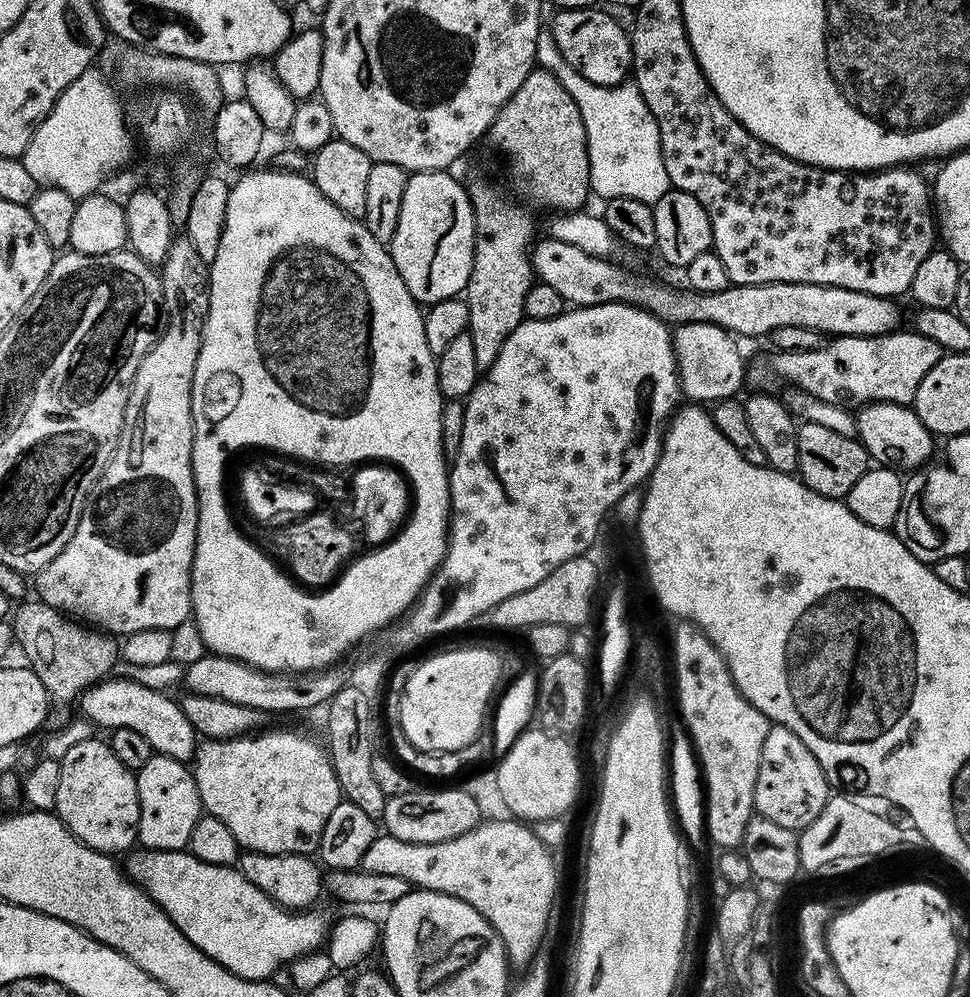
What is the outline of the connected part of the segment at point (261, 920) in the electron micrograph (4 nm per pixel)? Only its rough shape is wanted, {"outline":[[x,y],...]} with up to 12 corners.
{"outline":[[140,850],[126,871],[198,950],[266,980],[326,940],[235,867]]}

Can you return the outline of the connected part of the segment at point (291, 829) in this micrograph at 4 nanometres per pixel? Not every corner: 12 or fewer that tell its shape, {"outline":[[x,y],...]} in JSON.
{"outline":[[300,732],[205,739],[203,811],[241,849],[315,853],[342,799]]}

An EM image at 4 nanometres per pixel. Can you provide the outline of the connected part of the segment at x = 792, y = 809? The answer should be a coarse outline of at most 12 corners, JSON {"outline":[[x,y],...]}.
{"outline":[[780,724],[762,742],[755,815],[803,830],[830,785]]}

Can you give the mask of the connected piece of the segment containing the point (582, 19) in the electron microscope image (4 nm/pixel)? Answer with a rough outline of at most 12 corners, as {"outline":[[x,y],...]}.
{"outline":[[597,6],[553,11],[562,58],[598,86],[623,84],[632,37]]}

